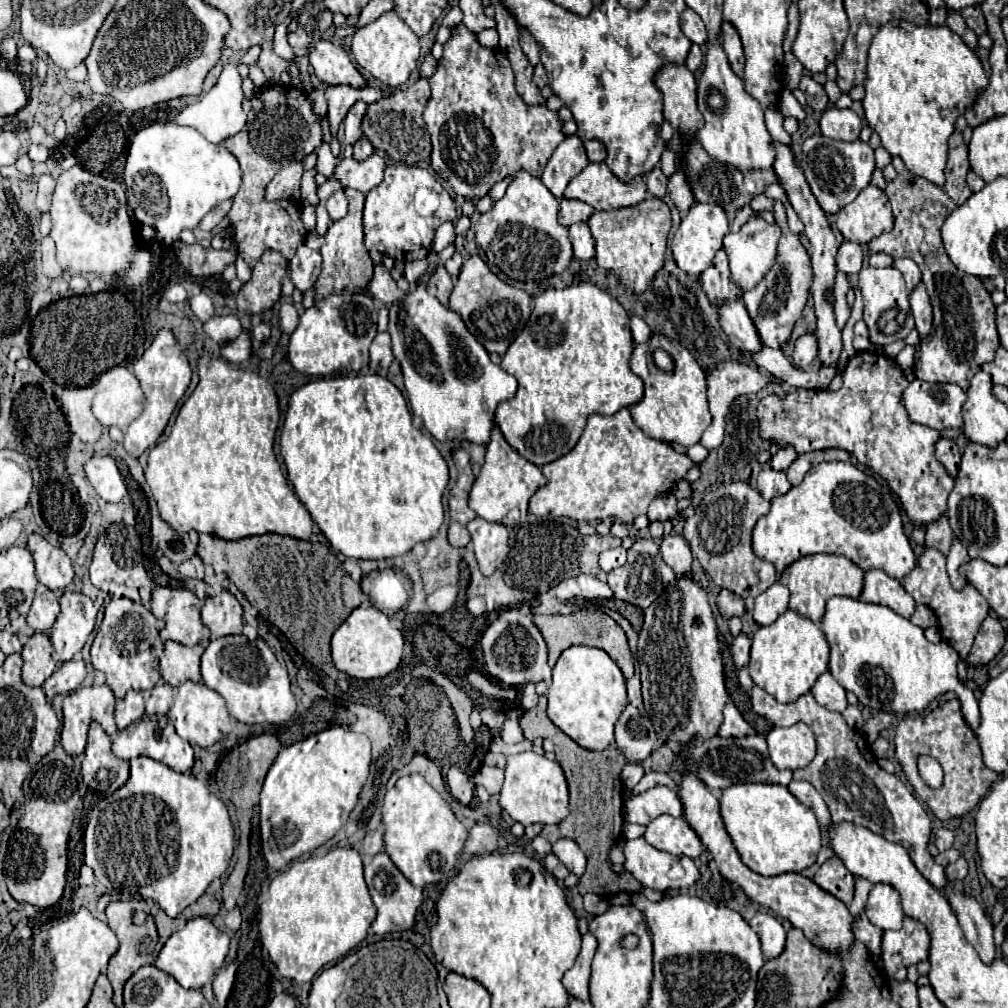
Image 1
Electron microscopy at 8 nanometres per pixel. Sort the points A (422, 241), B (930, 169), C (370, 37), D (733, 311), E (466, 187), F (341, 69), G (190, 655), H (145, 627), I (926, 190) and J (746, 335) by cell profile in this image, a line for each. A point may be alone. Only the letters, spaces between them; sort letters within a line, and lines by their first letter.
A
B
C
D J
E
F
G
H
I

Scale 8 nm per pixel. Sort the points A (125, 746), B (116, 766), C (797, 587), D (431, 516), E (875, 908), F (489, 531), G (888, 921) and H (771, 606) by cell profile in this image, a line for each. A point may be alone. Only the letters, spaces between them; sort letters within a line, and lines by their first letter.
A
B
C
D
E G
F
H

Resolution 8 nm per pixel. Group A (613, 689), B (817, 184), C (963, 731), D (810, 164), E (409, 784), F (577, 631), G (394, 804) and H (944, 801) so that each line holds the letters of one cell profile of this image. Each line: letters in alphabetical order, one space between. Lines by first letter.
A
B D
C H
E G
F

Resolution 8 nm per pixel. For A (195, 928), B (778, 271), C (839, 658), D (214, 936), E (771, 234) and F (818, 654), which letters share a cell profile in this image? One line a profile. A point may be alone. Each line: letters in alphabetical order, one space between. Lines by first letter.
A D
B
C
E
F

